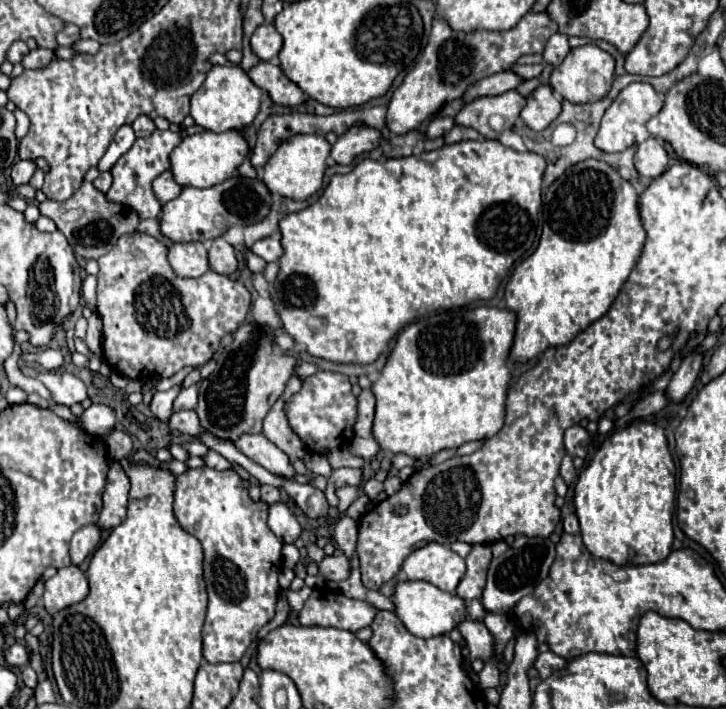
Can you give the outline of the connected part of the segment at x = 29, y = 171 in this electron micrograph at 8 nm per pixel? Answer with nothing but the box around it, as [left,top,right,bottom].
[12,160,36,186]

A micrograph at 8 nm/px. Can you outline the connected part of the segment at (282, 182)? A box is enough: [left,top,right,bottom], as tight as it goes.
[264,134,330,200]

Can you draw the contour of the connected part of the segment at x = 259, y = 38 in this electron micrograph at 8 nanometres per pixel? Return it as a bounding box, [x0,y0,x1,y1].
[252,24,282,60]

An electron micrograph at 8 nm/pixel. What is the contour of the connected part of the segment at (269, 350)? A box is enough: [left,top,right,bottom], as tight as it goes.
[198,322,296,440]

